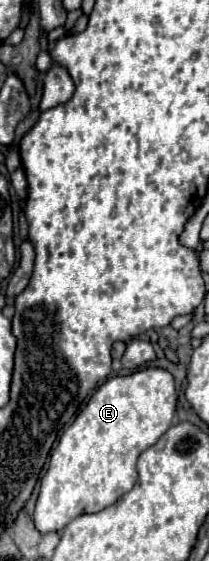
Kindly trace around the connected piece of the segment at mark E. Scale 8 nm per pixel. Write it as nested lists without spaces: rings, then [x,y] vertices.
[[[147,367],[131,375],[117,375],[107,379],[89,399],[87,407],[75,417],[75,421],[61,435],[55,451],[49,459],[49,469],[41,479],[39,499],[35,505],[35,527],[41,533],[61,531],[69,521],[81,513],[95,513],[115,503],[137,481],[137,457],[159,441],[159,437],[171,427],[177,407],[175,379],[167,369]]]

